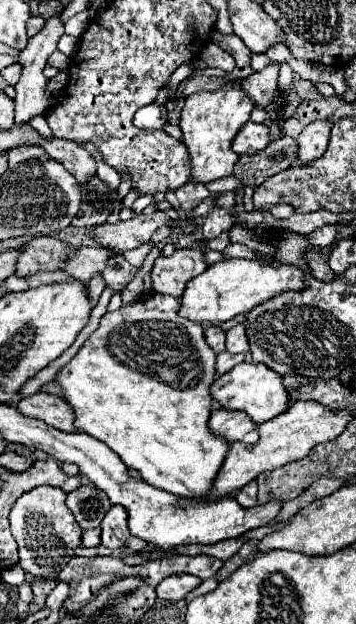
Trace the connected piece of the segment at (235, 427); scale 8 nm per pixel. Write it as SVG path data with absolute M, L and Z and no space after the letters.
M213 410L209 418L209 430L227 442L257 442L257 424L243 412Z

